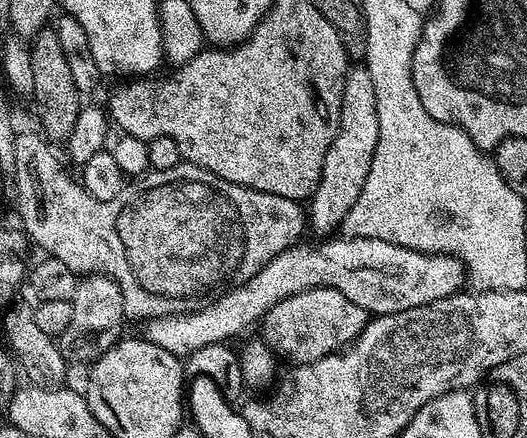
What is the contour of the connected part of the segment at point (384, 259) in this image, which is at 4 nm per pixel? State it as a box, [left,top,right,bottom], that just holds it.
[141,236,465,356]

